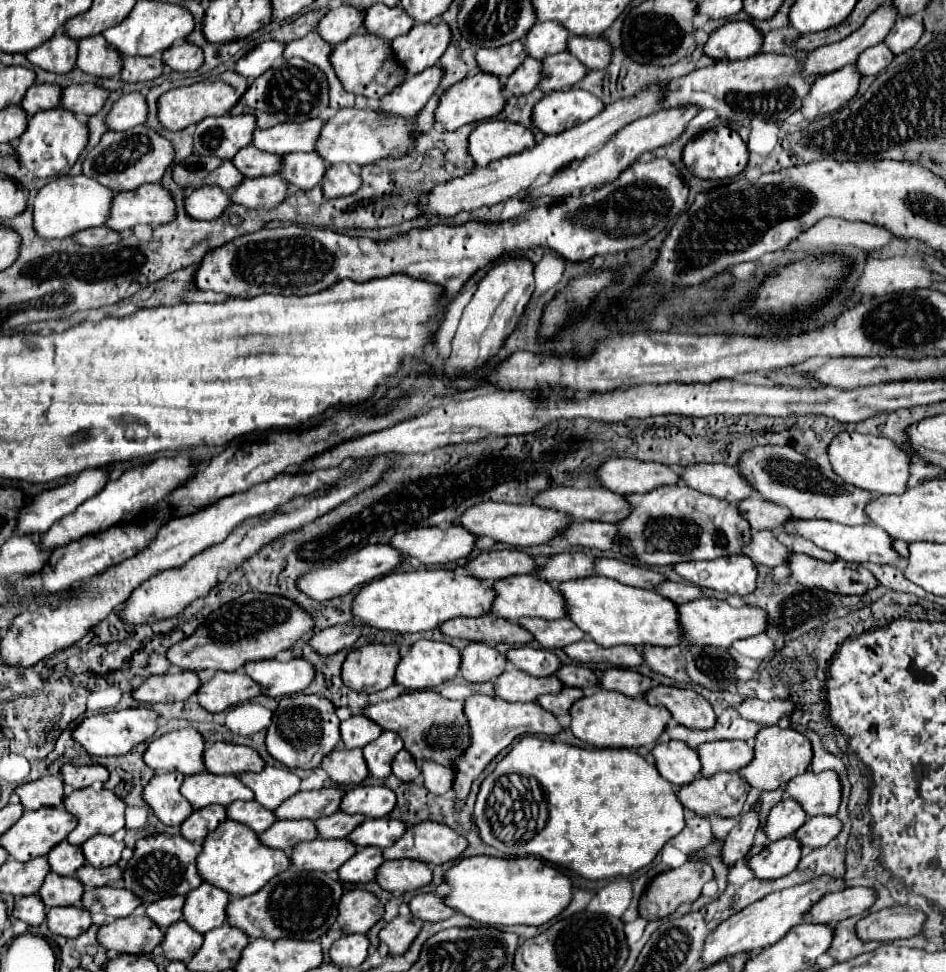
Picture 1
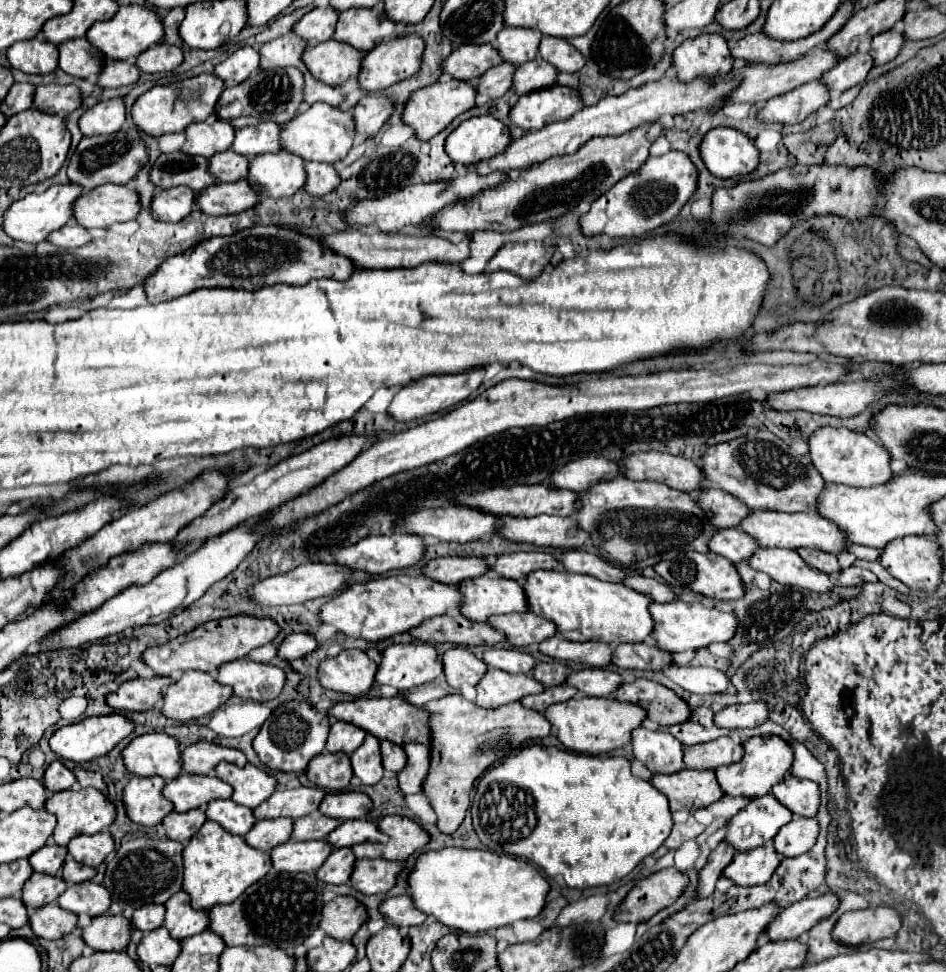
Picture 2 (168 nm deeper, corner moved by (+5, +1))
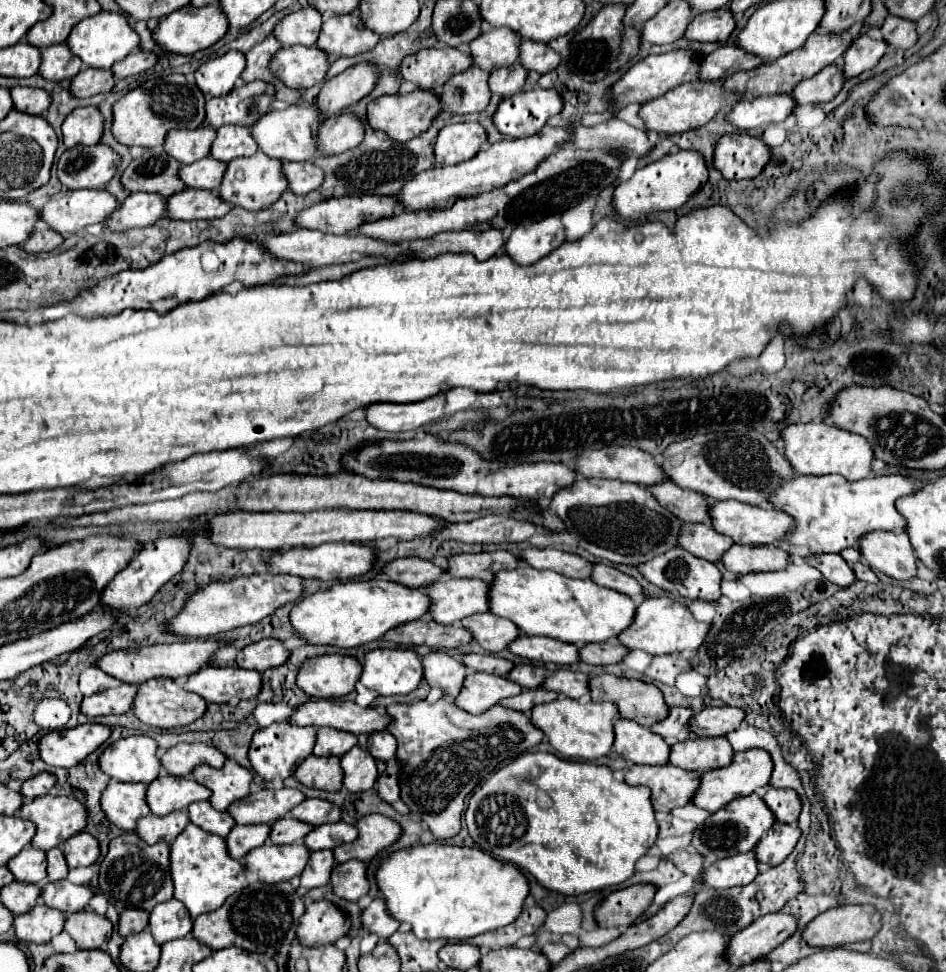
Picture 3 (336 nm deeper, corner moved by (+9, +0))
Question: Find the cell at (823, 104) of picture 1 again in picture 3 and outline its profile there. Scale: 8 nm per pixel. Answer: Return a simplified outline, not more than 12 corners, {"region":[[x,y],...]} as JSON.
{"region":[[790,95],[738,101],[726,121],[738,129],[780,123],[794,111]]}

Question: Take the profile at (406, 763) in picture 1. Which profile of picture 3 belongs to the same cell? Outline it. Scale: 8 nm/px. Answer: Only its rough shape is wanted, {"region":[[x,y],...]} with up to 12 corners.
{"region":[[376,731],[368,739],[368,753],[374,759],[396,757],[396,737]]}

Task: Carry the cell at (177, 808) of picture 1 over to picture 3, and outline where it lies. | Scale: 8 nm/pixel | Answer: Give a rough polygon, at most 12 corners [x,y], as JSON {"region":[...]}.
{"region":[[110,781],[100,805],[122,831],[150,815],[146,785]]}

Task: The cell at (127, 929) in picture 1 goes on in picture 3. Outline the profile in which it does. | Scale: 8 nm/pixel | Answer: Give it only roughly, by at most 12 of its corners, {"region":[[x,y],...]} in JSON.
{"region":[[94,911],[66,919],[78,949],[102,949],[112,923]]}

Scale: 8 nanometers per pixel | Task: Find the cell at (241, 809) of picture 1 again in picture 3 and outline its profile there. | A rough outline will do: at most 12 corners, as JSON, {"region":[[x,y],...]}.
{"region":[[208,801],[188,805],[190,823],[220,837],[234,827],[228,813]]}

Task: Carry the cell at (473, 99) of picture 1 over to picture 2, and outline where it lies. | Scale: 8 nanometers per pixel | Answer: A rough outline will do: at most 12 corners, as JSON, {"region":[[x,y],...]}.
{"region":[[446,78],[416,90],[404,122],[430,140],[476,106],[476,86]]}

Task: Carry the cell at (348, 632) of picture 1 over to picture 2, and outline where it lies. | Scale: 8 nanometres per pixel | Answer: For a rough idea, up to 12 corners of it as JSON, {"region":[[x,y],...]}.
{"region":[[290,634],[278,648],[286,660],[296,660],[320,648],[314,634]]}

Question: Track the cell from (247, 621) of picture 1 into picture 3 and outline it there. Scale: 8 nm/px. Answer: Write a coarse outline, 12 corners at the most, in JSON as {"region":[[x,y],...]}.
{"region":[[210,639],[132,647],[94,665],[124,683],[182,679],[224,643]]}

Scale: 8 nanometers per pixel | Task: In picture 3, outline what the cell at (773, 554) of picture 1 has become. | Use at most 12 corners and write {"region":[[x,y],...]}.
{"region":[[684,523],[678,547],[712,563],[732,541],[706,523]]}

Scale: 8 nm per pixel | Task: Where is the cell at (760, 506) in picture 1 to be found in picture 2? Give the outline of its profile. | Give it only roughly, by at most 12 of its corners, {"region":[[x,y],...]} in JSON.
{"region":[[720,488],[696,500],[718,528],[740,526],[752,512]]}

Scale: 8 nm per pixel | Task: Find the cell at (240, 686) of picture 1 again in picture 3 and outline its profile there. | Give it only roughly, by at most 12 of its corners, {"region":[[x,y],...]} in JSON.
{"region":[[144,681],[136,719],[158,729],[190,725],[206,701],[176,681]]}

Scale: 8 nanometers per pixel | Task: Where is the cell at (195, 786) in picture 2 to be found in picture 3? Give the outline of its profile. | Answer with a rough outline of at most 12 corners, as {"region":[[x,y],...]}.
{"region":[[156,777],[146,789],[152,815],[168,815],[210,791],[188,777]]}

